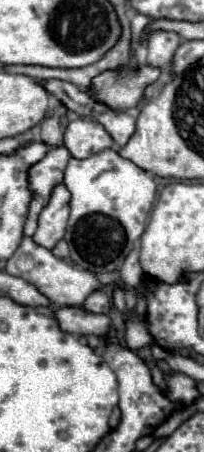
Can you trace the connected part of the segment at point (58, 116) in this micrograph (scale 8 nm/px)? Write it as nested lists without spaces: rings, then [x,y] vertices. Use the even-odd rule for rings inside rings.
[[[61,103],[55,105],[53,113],[41,121],[41,137],[39,139],[45,141],[47,145],[63,145],[63,133],[69,123],[67,113],[69,111],[65,105],[61,105]]]

